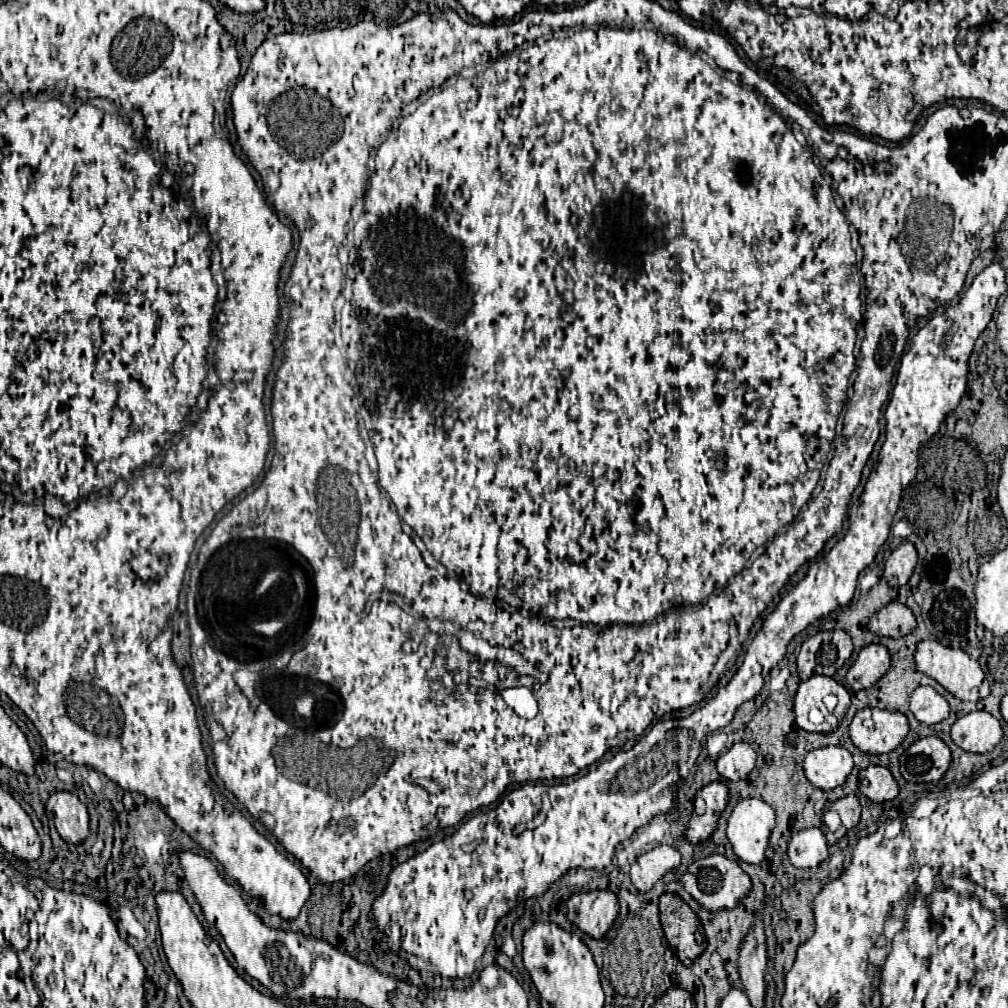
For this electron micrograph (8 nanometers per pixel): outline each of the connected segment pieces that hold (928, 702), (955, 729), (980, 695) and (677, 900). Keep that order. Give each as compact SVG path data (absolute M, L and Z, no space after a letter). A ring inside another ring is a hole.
M917 687L911 695L909 709L927 725L935 725L949 715L949 703L933 687Z
M973 711L959 717L951 727L951 739L969 753L987 753L1003 737L1001 723L987 711Z
M925 639L925 641L917 643L915 665L921 673L925 673L927 677L933 677L939 685L943 685L953 697L957 697L961 701L979 701L989 695L989 681L987 681L983 669L963 649L951 649L951 647L941 645L939 641Z
M663 893L659 899L659 917L671 951L683 963L693 963L703 951L695 941L695 931L701 927L697 915L679 895Z

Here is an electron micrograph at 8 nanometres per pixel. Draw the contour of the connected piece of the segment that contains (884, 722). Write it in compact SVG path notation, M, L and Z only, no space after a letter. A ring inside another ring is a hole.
M865 707L855 713L849 725L849 737L859 751L879 755L893 751L909 733L907 717L899 711ZM863 719L873 721L873 729L863 725Z

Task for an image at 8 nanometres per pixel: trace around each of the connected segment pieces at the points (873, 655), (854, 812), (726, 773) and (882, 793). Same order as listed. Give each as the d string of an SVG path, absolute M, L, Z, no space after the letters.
M867 645L859 651L851 669L847 671L847 683L859 691L875 685L889 669L889 653L883 645Z
M845 795L845 797L837 799L835 803L831 803L831 809L835 809L841 815L841 833L845 833L847 829L851 829L859 823L861 807L859 807L857 795Z
M739 741L727 753L717 757L717 771L721 777L737 781L745 779L755 765L755 751L749 743Z
M869 765L859 771L859 791L875 803L889 801L897 795L897 783L883 765Z

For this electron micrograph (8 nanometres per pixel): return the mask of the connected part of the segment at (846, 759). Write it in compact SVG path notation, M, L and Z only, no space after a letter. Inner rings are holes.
M841 745L811 749L803 759L803 771L807 779L815 787L825 791L843 785L851 769L853 769L851 753Z

